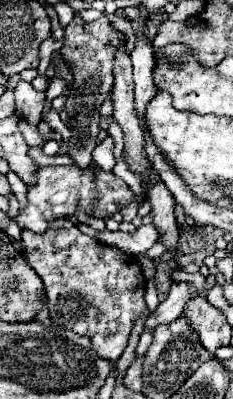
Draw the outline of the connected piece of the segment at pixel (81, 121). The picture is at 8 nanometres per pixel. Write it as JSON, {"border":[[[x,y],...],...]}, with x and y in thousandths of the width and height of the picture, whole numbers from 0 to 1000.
{"border":[[[442,40],[391,60],[356,60],[339,45],[313,45],[313,55],[279,70],[279,110],[262,120],[262,140],[313,160],[313,195],[322,195],[313,226],[279,261],[305,326],[288,391],[348,426],[373,426],[399,406],[391,386],[416,366],[425,336],[425,266],[442,261],[485,216],[485,140],[519,105],[528,105],[519,80],[468,70],[442,75]]]}

